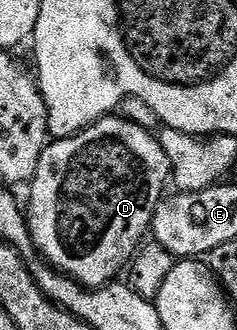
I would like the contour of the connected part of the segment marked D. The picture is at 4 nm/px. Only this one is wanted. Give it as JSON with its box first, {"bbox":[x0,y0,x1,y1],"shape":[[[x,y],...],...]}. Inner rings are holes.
{"bbox":[25,115,171,289],"shape":[[[103,115],[99,120],[94,121],[88,129],[83,129],[79,133],[74,133],[72,137],[61,137],[52,140],[46,151],[41,155],[41,159],[37,163],[37,171],[29,182],[31,188],[31,202],[25,205],[25,216],[27,225],[31,229],[31,240],[36,250],[40,249],[42,260],[47,264],[55,266],[61,273],[68,274],[78,281],[79,284],[87,286],[88,289],[100,289],[103,285],[112,284],[116,280],[115,277],[119,272],[126,270],[130,266],[134,256],[139,252],[144,244],[145,238],[148,236],[151,220],[155,214],[155,209],[159,206],[159,202],[165,196],[163,184],[168,184],[171,177],[171,164],[165,155],[165,151],[161,147],[158,136],[152,130],[139,126],[133,121],[127,120],[120,115]]]}

